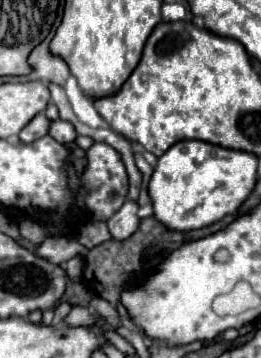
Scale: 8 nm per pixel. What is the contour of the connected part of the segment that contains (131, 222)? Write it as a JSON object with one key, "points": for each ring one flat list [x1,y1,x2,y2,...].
{"points":[[125,200,125,204,121,206,121,210,117,210,107,220,107,228,109,228,109,232,111,232,111,236,115,240,127,240,137,230,137,224,139,224,137,210,139,210,137,202]]}

